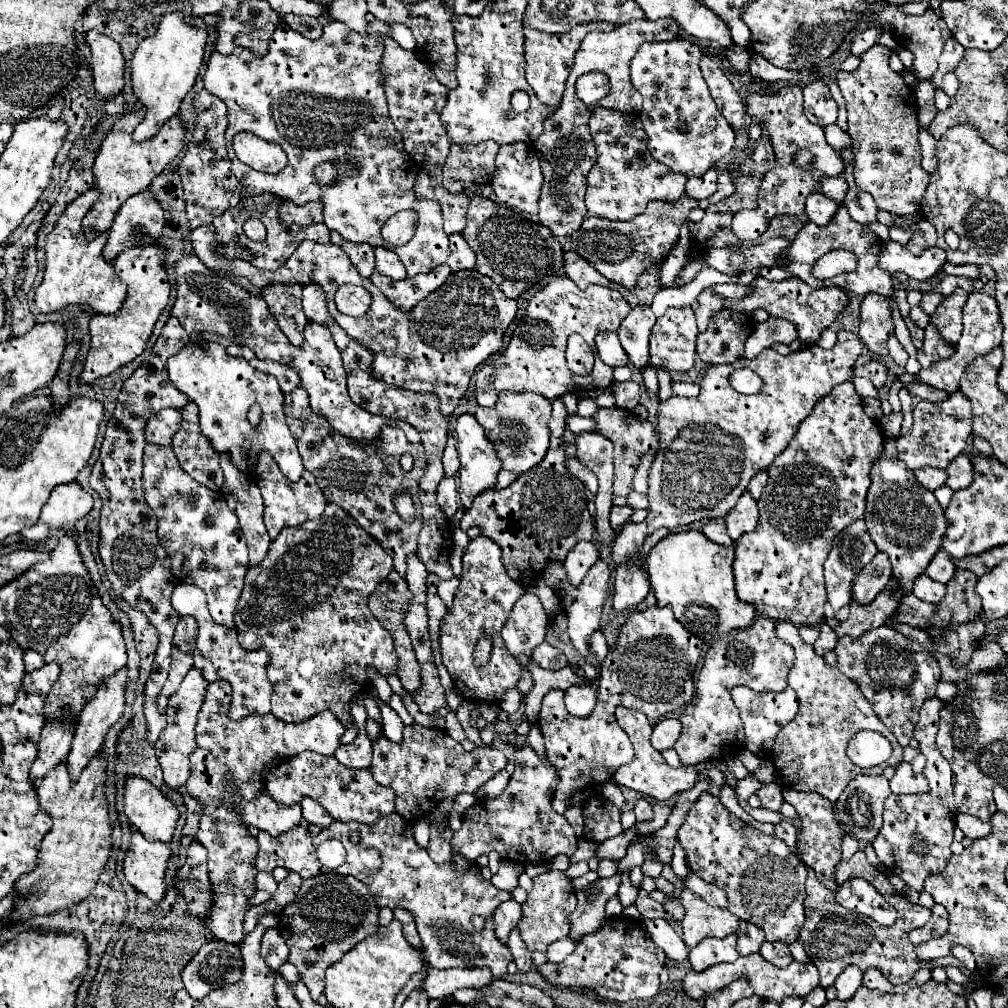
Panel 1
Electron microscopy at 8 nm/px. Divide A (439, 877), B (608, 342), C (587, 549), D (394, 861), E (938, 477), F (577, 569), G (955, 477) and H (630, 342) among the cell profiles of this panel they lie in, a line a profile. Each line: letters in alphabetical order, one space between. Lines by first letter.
A D
B
C F
E
G
H

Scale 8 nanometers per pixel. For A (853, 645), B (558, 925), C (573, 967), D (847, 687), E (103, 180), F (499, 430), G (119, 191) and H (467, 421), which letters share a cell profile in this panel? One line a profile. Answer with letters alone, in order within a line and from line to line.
A
B
C
D
E G
F
H

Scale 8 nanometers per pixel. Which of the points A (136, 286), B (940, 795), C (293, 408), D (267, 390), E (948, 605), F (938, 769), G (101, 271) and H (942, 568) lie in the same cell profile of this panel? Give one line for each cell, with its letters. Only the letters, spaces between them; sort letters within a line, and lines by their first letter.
A
B F
C
D
E
G
H

